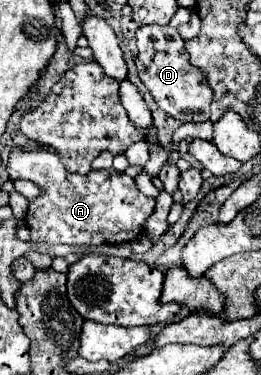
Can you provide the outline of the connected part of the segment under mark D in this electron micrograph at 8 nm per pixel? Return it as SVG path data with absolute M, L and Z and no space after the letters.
M141 26L137 30L137 58L135 58L137 70L139 70L139 78L141 82L147 86L147 90L151 92L151 96L155 98L155 102L159 104L159 108L163 112L167 112L169 116L173 116L179 122L207 122L211 116L211 98L213 92L207 84L207 78L203 76L203 70L193 68L187 60L187 50L183 46L183 38L179 36L179 32L171 26Z

